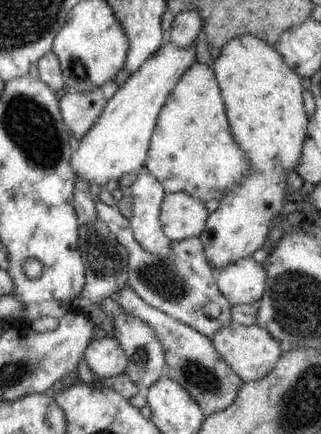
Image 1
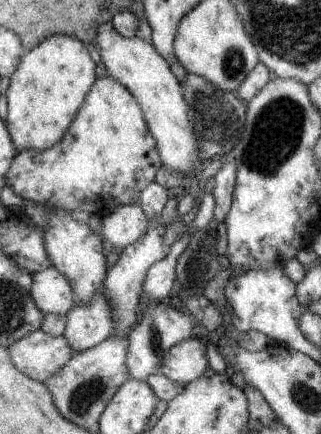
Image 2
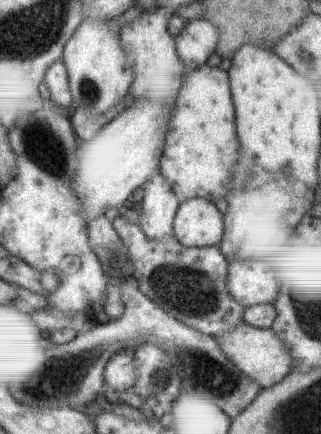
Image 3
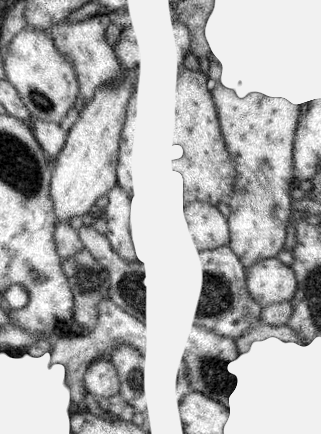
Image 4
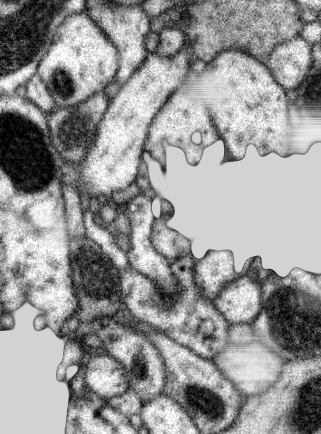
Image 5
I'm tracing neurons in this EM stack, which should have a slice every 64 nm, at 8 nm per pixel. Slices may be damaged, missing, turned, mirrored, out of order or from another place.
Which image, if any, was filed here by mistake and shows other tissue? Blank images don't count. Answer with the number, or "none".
none

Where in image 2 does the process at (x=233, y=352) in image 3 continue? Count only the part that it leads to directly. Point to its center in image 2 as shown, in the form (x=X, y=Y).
(x=38, y=356)

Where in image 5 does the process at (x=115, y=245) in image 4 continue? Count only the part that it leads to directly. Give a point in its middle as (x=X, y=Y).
(x=142, y=211)

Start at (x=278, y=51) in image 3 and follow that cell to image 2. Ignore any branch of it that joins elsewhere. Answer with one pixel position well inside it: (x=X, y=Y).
(x=2, y=46)

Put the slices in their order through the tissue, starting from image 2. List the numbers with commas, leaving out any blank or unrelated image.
2, 5, 1, 4, 3

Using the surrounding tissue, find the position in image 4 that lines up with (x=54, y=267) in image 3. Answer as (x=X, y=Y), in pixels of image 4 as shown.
(x=19, y=283)

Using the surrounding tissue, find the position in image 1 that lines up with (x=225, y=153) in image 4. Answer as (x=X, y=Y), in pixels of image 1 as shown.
(x=227, y=148)

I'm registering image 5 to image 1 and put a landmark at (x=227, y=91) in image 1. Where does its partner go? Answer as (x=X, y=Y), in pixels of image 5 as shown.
(x=214, y=108)

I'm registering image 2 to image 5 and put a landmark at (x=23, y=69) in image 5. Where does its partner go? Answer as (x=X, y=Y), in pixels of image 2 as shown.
(x=272, y=57)

